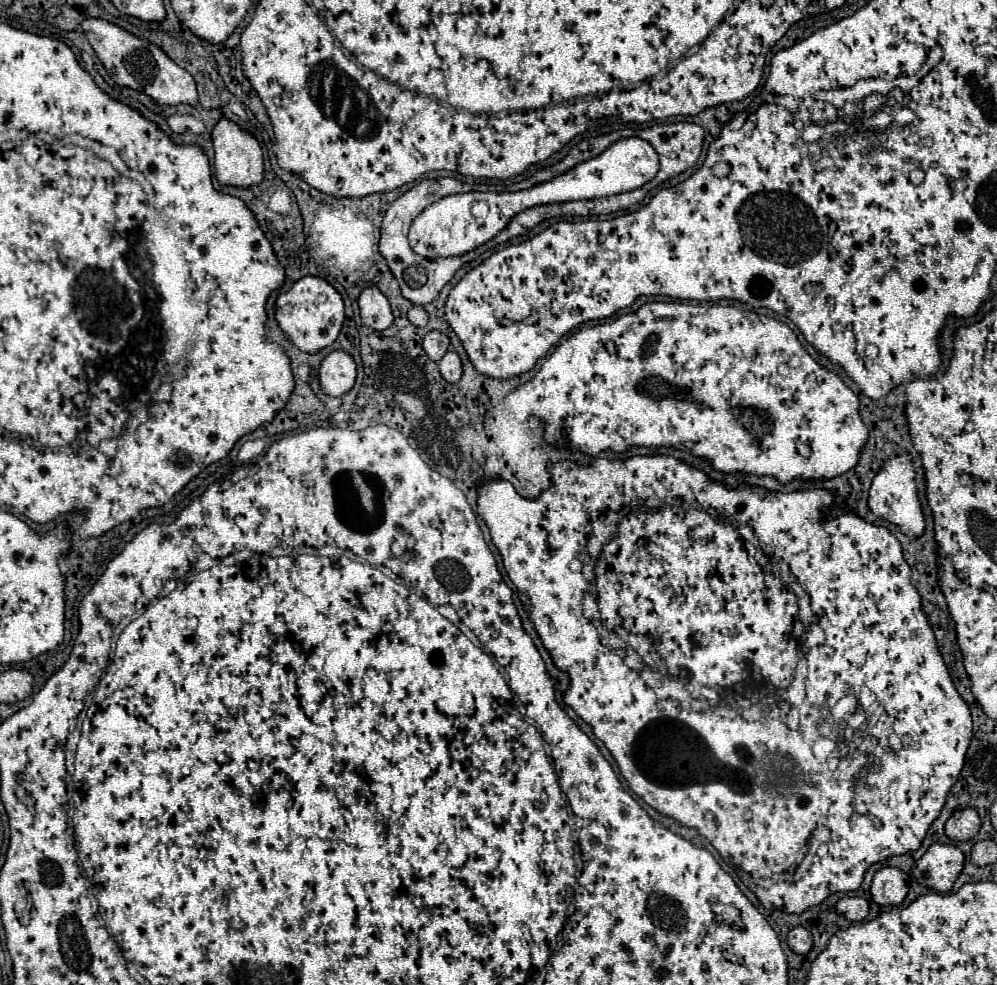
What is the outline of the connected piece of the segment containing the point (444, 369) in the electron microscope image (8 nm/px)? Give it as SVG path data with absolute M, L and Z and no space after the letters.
M448 350L448 352L444 354L444 358L440 360L438 368L440 368L442 378L444 378L446 382L450 382L450 384L452 384L452 382L458 382L460 376L462 376L462 362L460 362L458 354L452 352L452 350Z

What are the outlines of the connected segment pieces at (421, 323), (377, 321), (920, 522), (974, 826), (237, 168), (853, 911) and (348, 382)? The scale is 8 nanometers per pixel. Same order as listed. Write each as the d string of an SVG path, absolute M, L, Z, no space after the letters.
M412 306L412 308L408 310L408 320L410 320L414 326L424 328L426 322L428 322L428 314L424 312L422 306Z
M364 288L358 298L358 306L360 306L362 324L372 330L380 332L388 328L394 320L388 298L378 288Z
M908 452L896 454L892 458L886 458L880 472L874 476L870 494L868 494L868 508L884 518L890 524L896 524L902 534L918 538L924 534L926 522L922 514L922 506L918 500L918 484L916 484L916 470L912 464L912 458Z
M974 808L954 810L944 826L946 836L952 840L958 840L958 842L970 840L974 834L978 834L978 830L980 830L980 818Z
M222 118L212 130L212 144L216 150L216 160L214 160L216 178L220 184L250 188L250 186L256 186L262 182L262 174L264 174L262 148L250 132L246 132L238 124Z
M846 896L846 898L840 898L838 904L836 904L836 910L838 914L842 914L846 920L850 922L862 922L866 916L868 916L868 902L864 898L858 898L858 896Z
M342 350L330 352L320 364L320 388L328 396L346 394L356 380L356 362Z

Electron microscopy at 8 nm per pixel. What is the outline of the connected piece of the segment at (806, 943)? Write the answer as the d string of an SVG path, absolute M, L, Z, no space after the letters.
M796 926L796 928L792 928L792 930L788 932L786 942L788 942L788 946L792 948L792 952L796 952L796 954L800 954L800 956L806 956L806 954L810 952L810 948L812 948L812 934L810 934L806 928Z

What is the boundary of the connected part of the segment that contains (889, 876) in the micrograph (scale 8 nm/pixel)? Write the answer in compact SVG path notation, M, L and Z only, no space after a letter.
M880 868L874 874L870 894L872 900L880 906L898 906L906 898L908 876L898 868Z

